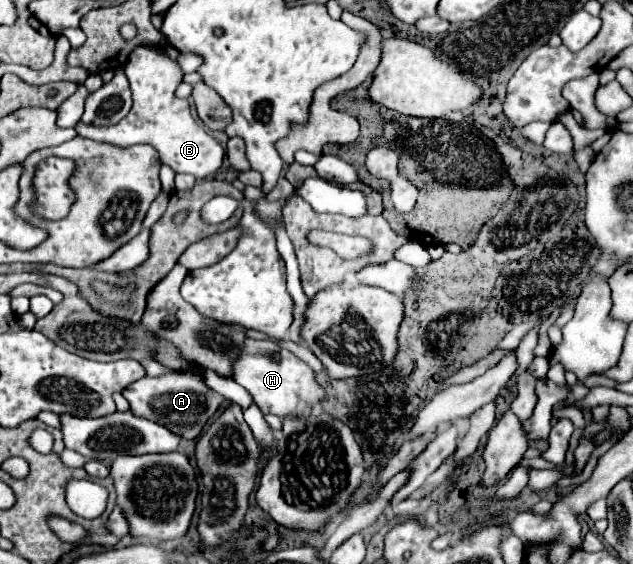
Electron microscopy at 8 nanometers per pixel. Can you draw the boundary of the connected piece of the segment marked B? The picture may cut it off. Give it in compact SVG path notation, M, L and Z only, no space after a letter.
M137 46L137 50L129 54L129 62L125 64L125 76L133 92L133 108L127 118L113 126L89 126L85 122L79 122L75 130L85 138L121 148L133 144L151 144L159 152L161 162L167 164L173 172L193 174L197 180L201 180L221 168L225 152L223 146L195 122L189 102L175 96L177 86L183 82L183 70L177 62L165 60L167 58L156 49Z

